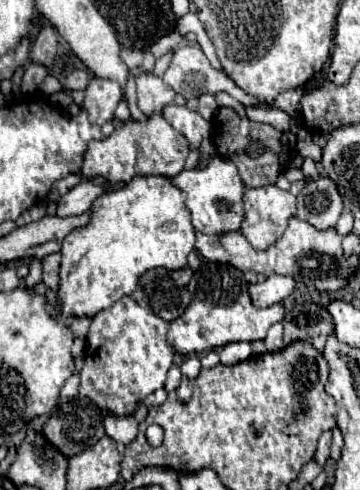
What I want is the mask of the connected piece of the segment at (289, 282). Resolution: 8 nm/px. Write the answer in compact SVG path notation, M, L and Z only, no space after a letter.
M270 275L262 283L250 285L250 297L256 307L270 307L290 297L296 291L296 281L292 277Z

